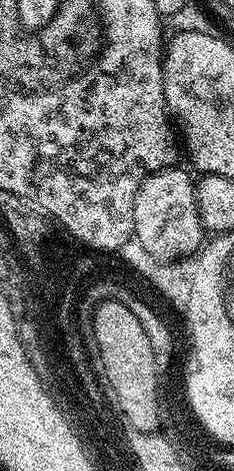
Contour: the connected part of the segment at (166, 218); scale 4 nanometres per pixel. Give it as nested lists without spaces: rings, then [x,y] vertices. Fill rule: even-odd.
[[[179,165],[166,167],[163,171],[149,175],[137,193],[133,209],[134,235],[141,237],[143,244],[155,256],[168,261],[183,258],[186,260],[194,256],[205,242],[205,228],[199,216],[195,196],[196,180],[191,179],[190,170],[182,171],[181,168]]]

